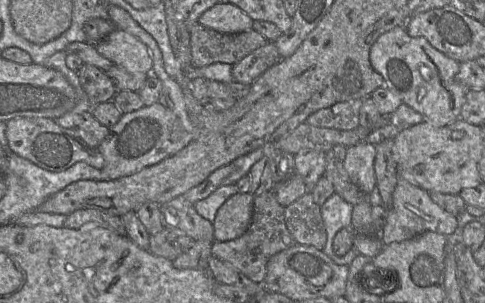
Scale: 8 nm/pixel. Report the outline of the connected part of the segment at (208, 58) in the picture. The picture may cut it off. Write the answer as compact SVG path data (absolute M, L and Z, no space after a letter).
M193 24L189 28L191 65L201 68L213 63L233 65L254 50L266 45L268 40L251 29L240 33L221 33Z

